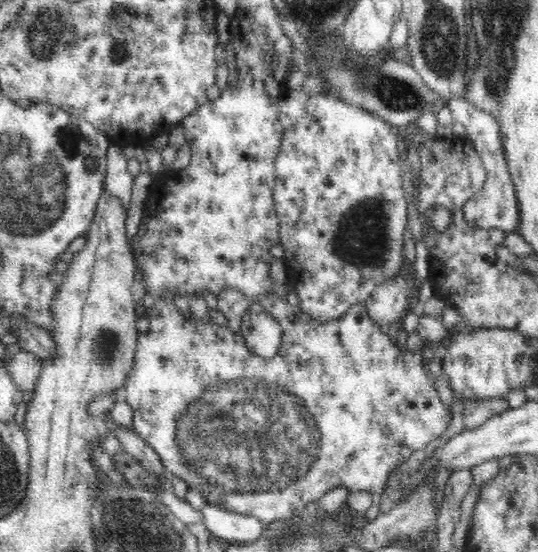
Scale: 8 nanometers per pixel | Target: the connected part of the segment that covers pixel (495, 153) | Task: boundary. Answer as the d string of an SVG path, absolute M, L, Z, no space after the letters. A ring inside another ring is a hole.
M448 98L447 107L452 112L454 122L461 123L467 129L465 138L473 144L487 171L483 188L463 205L465 220L475 228L496 228L505 233L516 232L518 200L514 182L511 180L507 161L505 161L505 151L503 151L503 142L497 121L493 119L493 114L483 109L477 109L477 105L469 103L466 98Z

